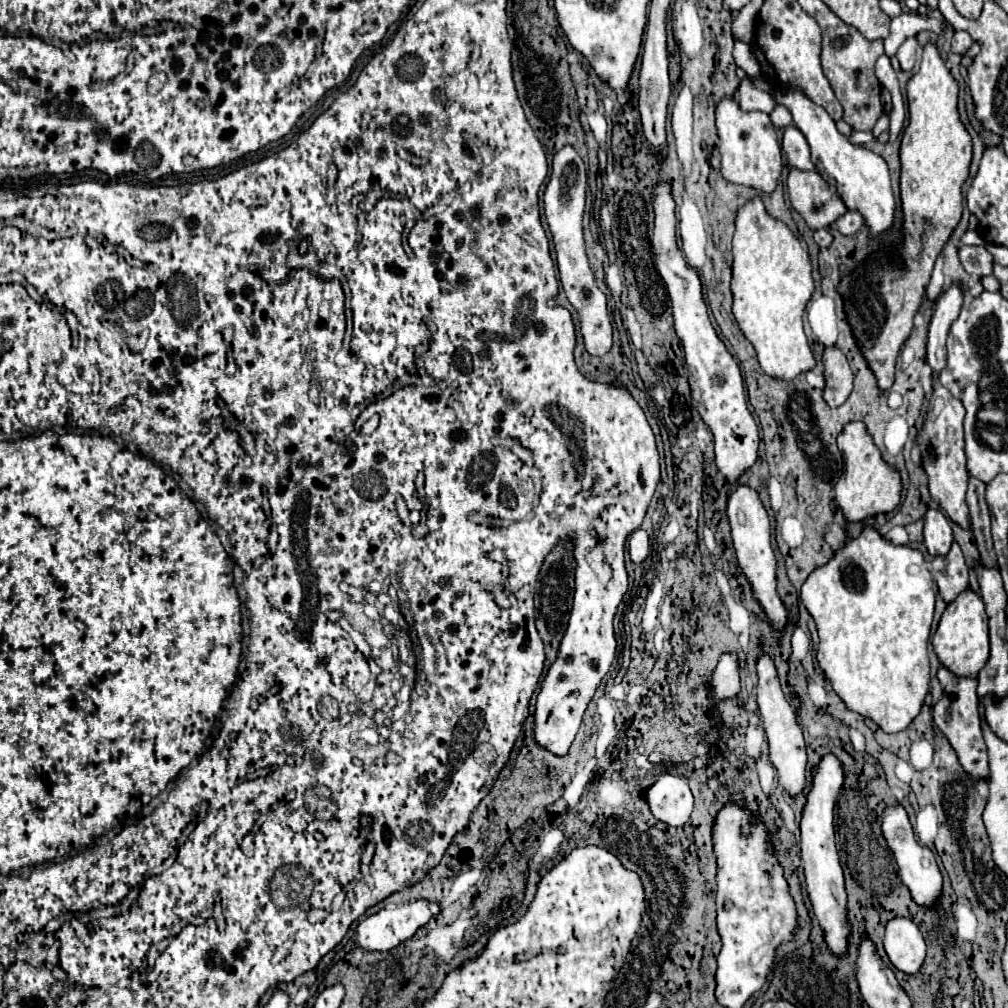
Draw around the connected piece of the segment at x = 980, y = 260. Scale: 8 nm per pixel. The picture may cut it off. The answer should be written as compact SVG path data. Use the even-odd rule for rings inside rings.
M960 246L960 262L968 274L988 276L992 274L992 254L984 246Z

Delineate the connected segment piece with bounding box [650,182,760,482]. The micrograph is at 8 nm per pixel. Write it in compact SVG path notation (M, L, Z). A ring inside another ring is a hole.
M660 182L652 188L654 206L654 236L652 246L656 252L656 268L668 288L672 308L674 308L674 328L686 352L688 380L692 388L692 404L698 408L702 420L714 434L716 444L716 466L728 482L736 482L740 474L756 462L758 452L758 426L748 410L746 390L738 360L728 352L724 342L718 338L712 322L708 318L708 308L702 298L702 284L692 266L686 264L678 244L676 244L676 202L672 198L672 184Z

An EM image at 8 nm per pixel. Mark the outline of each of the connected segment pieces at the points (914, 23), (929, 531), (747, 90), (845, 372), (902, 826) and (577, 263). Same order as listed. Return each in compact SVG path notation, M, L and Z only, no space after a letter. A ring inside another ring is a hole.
M902 12L900 16L892 18L890 36L884 40L884 52L886 52L888 58L892 58L906 38L916 36L922 30L932 30L940 38L944 28L946 28L944 22L938 20L938 18L928 18L928 16L924 18L924 16L916 14L916 12Z
M928 508L924 514L924 542L932 556L946 556L952 544L952 528L948 518L934 508Z
M744 78L740 82L740 88L738 88L738 102L740 102L740 108L750 112L750 110L760 110L760 112L766 112L770 114L772 108L774 108L774 100L768 92L756 88L756 84L750 80L750 78Z
M836 346L824 350L822 362L824 362L824 376L826 376L824 400L830 408L836 408L844 404L852 392L852 370L848 366L846 356Z
M900 804L886 806L884 820L882 820L882 834L884 834L886 842L888 842L888 848L892 850L894 858L896 858L898 876L908 886L908 890L910 890L912 898L916 900L916 904L932 906L940 898L940 892L942 892L942 874L938 870L938 864L936 864L936 858L934 858L932 850L926 848L926 846L920 846L916 842L904 806L900 806Z
M564 146L552 158L552 174L550 174L550 180L544 190L544 216L546 216L548 228L552 232L564 292L566 292L570 304L576 308L580 324L582 324L585 349L590 356L602 358L612 348L613 324L608 310L606 310L606 296L598 290L598 286L594 282L594 274L588 266L586 252L584 252L584 236L582 236L584 198L586 198L584 162L572 146ZM602 344L610 344L610 346L602 346ZM598 348L602 348L602 350L598 350Z

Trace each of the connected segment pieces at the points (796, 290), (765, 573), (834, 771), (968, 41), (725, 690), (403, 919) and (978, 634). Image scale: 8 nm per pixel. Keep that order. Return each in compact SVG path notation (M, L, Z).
M756 196L738 208L732 254L732 314L744 336L756 348L762 370L782 380L792 380L800 372L812 370L816 362L802 326L804 308L814 292L806 244L798 240L786 224L772 218L762 198Z
M736 484L732 494L728 496L726 516L732 526L732 538L734 538L734 548L738 554L740 568L744 570L748 582L752 584L754 598L760 602L772 624L778 630L782 630L786 624L786 608L776 594L776 556L770 542L770 518L758 498L758 492L746 484Z
M830 752L826 754L820 764L814 768L812 774L812 788L806 796L806 804L802 810L800 820L800 848L802 848L802 868L806 876L808 896L812 900L814 914L824 928L824 938L828 948L834 956L842 956L848 946L848 926L846 926L846 890L844 890L844 874L838 860L836 850L836 836L834 836L834 808L836 796L844 782L844 770L840 760Z
M956 32L952 38L952 52L954 54L966 54L966 50L972 46L972 38L968 32Z
M722 654L718 666L710 676L708 696L714 700L726 700L726 698L736 698L738 692L740 692L738 660L734 654Z
M416 900L402 906L386 906L380 912L360 920L356 934L358 944L364 950L392 950L400 942L408 940L420 926L430 920L426 900Z
M970 588L964 590L956 600L952 600L936 628L936 634L932 638L934 652L940 658L940 664L946 666L950 672L958 676L970 676L976 678L978 672L984 668L988 654L990 654L990 642L988 642L988 616L986 606L980 594L972 592Z

